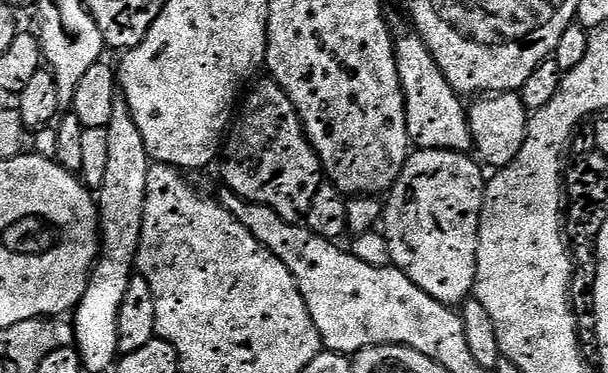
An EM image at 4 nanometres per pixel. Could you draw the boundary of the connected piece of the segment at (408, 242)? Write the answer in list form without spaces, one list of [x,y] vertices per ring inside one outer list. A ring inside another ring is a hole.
[[[416,149],[408,157],[401,176],[385,198],[381,230],[387,240],[390,265],[405,272],[405,276],[409,276],[413,284],[429,292],[433,300],[444,302],[452,308],[472,297],[475,288],[479,267],[479,221],[485,189],[485,174],[483,178],[482,169],[484,167],[467,154],[458,154],[452,150]]]

